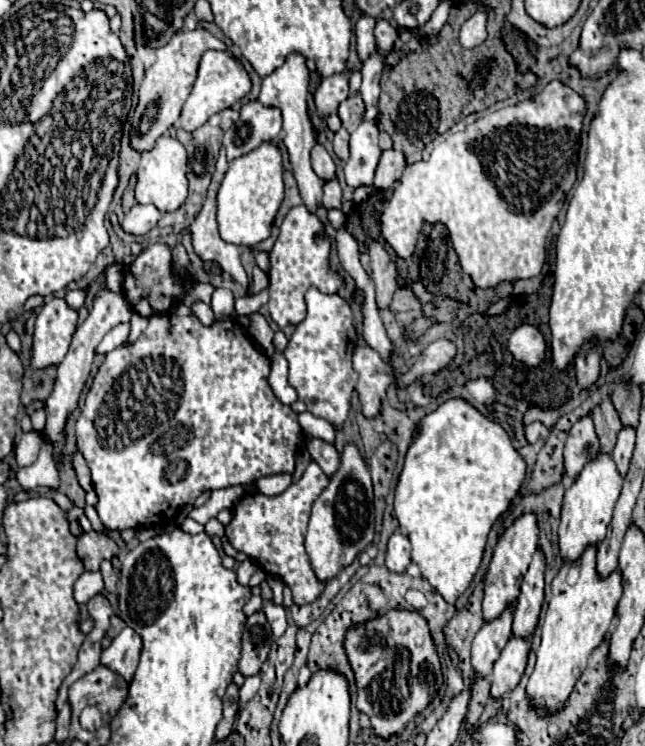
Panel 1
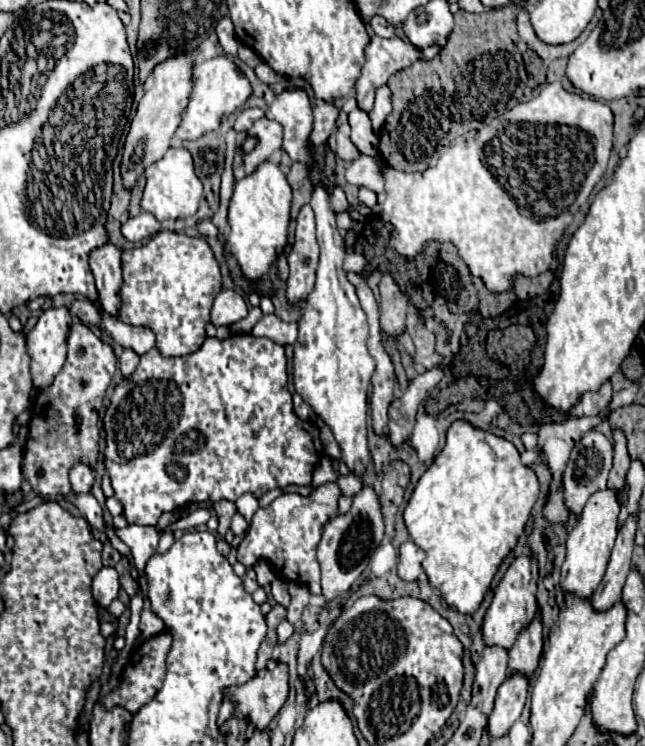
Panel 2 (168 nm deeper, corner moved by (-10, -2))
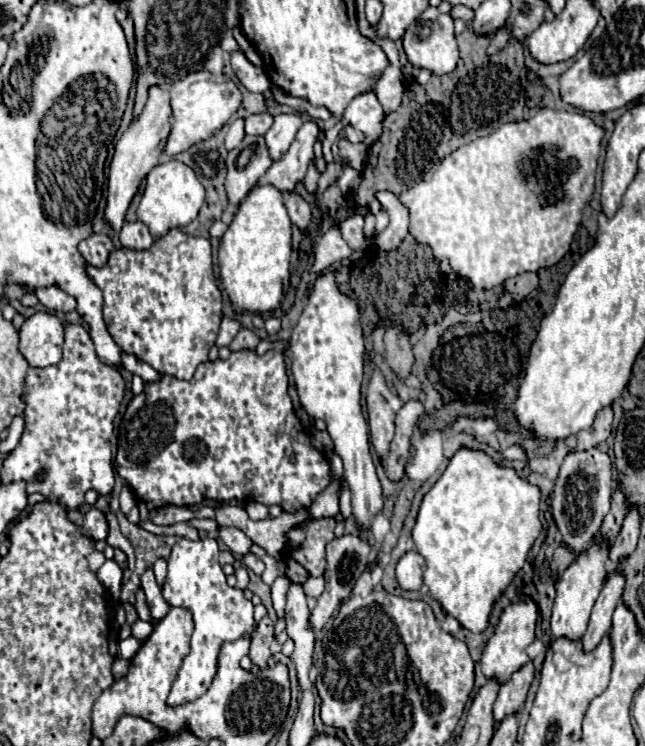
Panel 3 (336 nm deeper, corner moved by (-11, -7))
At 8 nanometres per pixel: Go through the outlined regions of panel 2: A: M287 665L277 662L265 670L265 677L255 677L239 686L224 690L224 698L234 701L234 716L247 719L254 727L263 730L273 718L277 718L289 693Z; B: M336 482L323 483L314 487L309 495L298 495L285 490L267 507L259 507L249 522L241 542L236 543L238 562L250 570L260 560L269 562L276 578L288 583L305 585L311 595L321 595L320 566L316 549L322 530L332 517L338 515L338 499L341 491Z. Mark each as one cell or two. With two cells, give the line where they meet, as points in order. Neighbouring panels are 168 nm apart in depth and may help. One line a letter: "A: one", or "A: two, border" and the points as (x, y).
A: one
B: one

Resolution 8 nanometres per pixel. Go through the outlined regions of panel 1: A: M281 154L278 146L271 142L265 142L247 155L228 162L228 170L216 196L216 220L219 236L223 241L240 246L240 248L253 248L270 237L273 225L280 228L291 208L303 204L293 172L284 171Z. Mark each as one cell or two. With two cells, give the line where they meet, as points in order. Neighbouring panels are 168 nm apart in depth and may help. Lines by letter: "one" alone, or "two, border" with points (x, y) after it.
A: two, border (284, 171), (283, 197), (274, 216), (274, 224)

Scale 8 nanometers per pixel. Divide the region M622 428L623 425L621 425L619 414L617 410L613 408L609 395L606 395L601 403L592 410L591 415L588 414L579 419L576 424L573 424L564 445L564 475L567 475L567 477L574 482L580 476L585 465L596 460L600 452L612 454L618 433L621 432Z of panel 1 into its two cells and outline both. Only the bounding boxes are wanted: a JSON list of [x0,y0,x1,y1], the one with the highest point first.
[[591,395,623,454],[563,414,600,481]]

